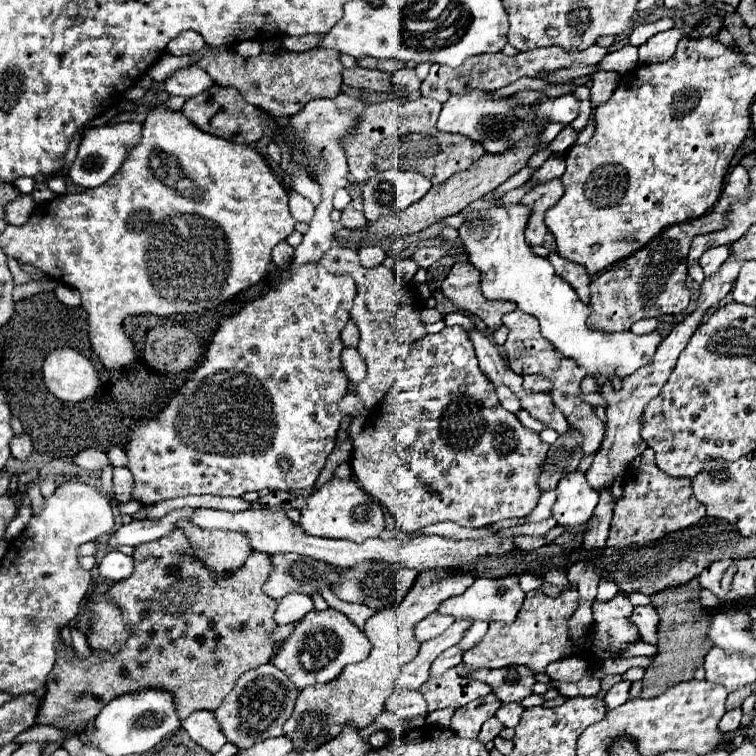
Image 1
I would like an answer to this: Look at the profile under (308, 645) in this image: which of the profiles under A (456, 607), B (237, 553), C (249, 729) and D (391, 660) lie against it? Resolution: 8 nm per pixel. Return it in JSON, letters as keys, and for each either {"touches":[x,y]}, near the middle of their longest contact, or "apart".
{"A":"apart","B":"apart","C":{"touches":[285,674]},"D":{"touches":[347,665]}}

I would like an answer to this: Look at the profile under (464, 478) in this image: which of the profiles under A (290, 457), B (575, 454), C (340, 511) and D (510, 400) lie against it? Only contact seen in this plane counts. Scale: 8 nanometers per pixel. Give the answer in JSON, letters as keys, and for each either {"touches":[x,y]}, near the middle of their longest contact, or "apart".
{"A":{"touches":[342,273]},"B":{"touches":[541,471]},"C":{"touches":[362,488]},"D":{"touches":[500,402]}}

